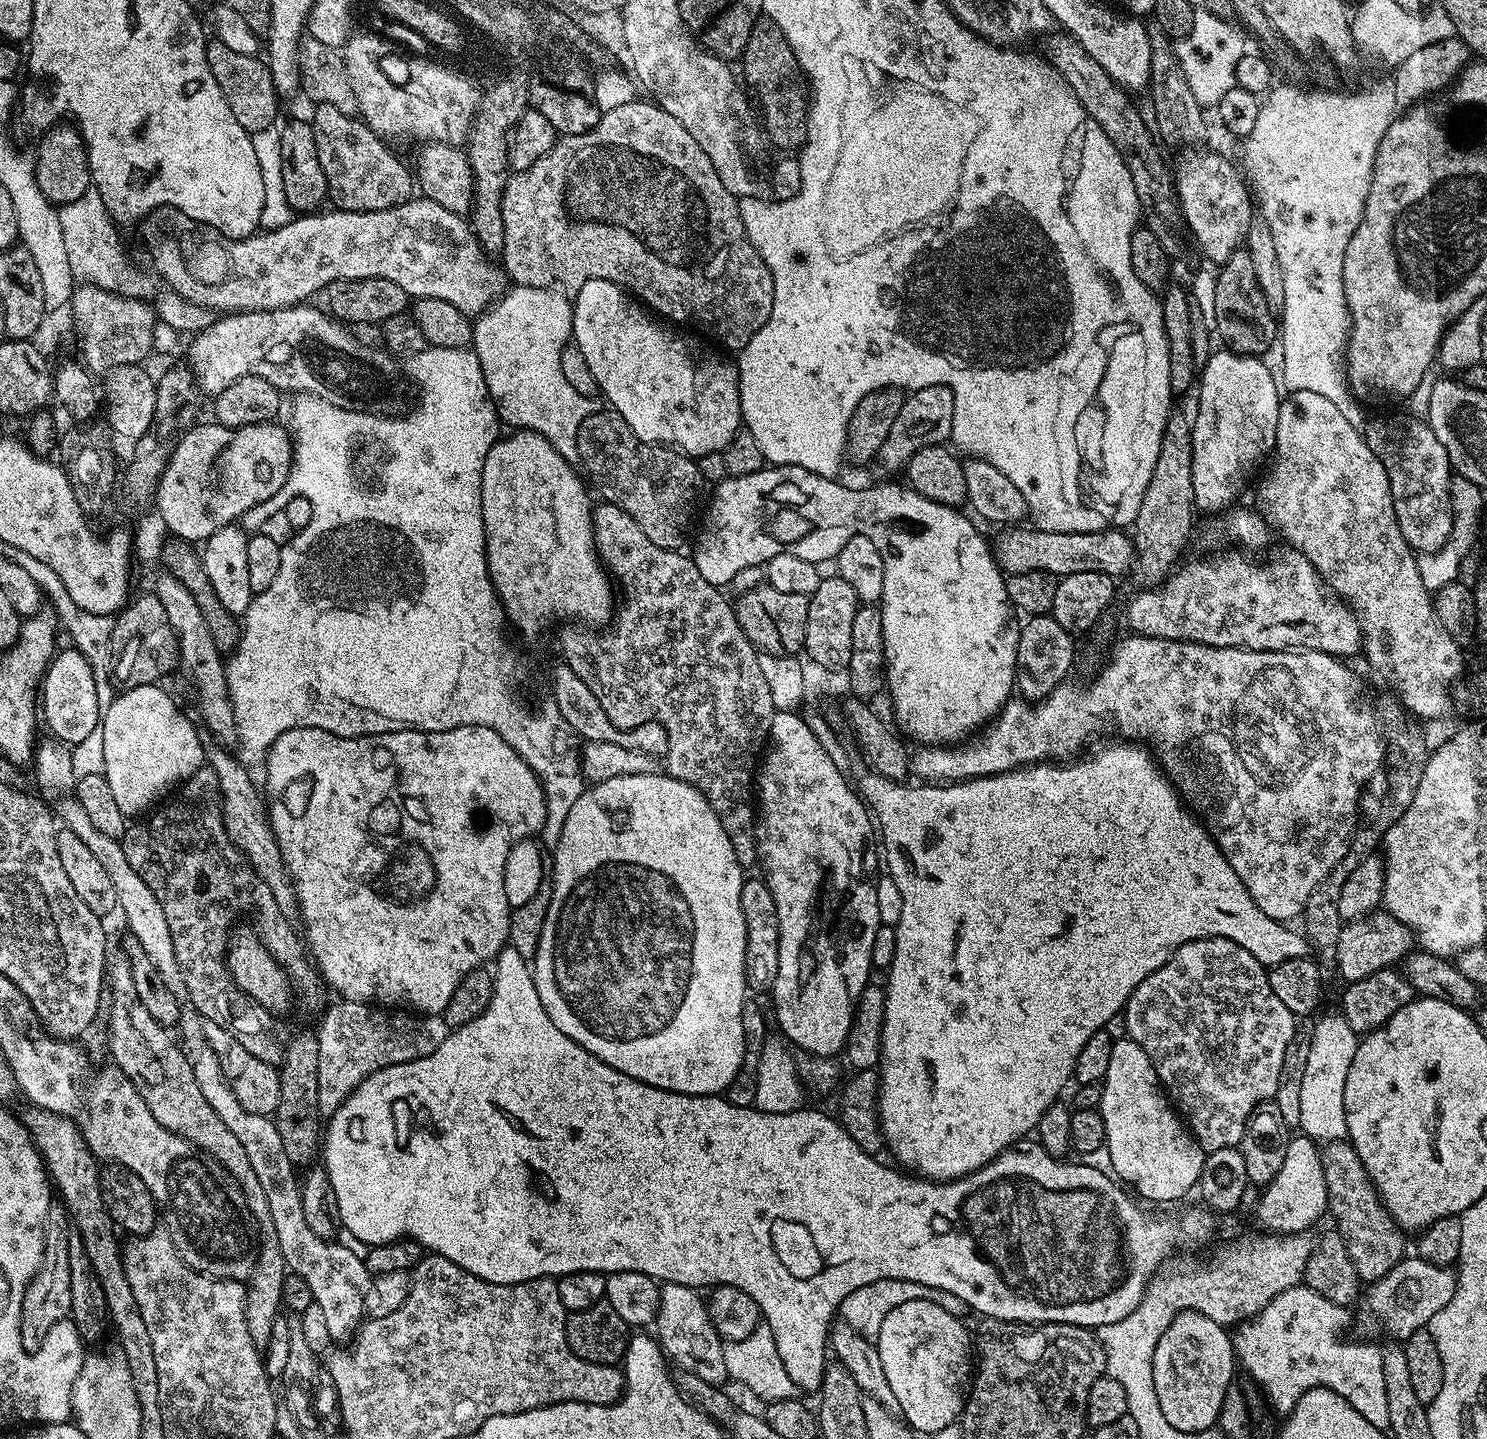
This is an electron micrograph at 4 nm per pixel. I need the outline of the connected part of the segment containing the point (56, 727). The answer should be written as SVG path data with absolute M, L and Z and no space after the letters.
M75 647L61 649L53 657L40 688L40 710L44 720L56 740L74 745L82 742L87 735L96 732L102 722L102 703L98 692L98 678L93 674L86 655Z

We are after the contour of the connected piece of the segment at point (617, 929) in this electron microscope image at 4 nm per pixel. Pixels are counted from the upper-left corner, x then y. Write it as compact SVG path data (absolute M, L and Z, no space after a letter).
M630 774L622 778L610 778L610 782L593 784L585 787L578 802L570 809L565 820L565 826L562 827L561 837L558 838L558 844L555 851L551 853L552 857L552 897L550 898L550 910L546 914L546 922L542 926L542 934L538 942L536 959L532 968L532 977L538 990L538 998L542 998L542 1006L546 1014L550 1014L550 1022L566 1034L578 1046L582 1046L594 1058L606 1062L606 1066L614 1066L622 1074L634 1078L638 1082L646 1082L655 1088L661 1088L667 1092L681 1092L687 1096L715 1096L717 1094L727 1093L728 1087L734 1082L738 1070L744 1065L744 1031L742 1030L742 1010L746 1003L746 985L744 983L744 967L746 966L746 918L742 918L742 886L746 879L745 865L741 864L740 859L734 854L734 846L714 810L706 802L706 798L694 786L686 782L676 780L673 776L667 774Z

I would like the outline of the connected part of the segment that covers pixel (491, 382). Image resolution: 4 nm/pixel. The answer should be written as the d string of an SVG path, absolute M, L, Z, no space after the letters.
M512 286L505 291L504 295L489 307L488 311L481 312L475 317L472 325L472 343L471 347L478 354L478 362L482 366L482 374L486 378L486 386L488 392L492 395L492 401L496 403L496 413L499 414L501 421L505 425L509 424L509 429L523 430L525 432L537 432L542 434L552 443L558 450L558 454L562 454L569 462L576 460L576 439L578 438L578 426L582 426L582 422L594 410L594 404L589 397L578 394L578 390L574 390L574 386L570 386L570 382L566 382L566 374L562 374L562 350L569 347L570 337L572 335L572 305L573 301L568 300L564 296L565 293L560 290L551 288L531 288L530 286Z

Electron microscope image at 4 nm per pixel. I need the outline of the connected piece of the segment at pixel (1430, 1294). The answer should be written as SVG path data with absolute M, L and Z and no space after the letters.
M1412 1254L1400 1260L1390 1274L1371 1281L1363 1293L1362 1304L1364 1300L1369 1314L1392 1335L1389 1337L1403 1342L1410 1334L1428 1327L1434 1314L1454 1298L1455 1289L1456 1272L1451 1267L1443 1268Z

